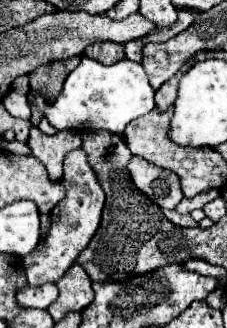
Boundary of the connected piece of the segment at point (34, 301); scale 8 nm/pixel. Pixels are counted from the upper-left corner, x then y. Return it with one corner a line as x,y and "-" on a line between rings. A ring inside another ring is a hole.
40,285
40,287
24,287
18,295
18,303
24,307
36,307
36,309
48,309
52,301
58,297
58,287
56,285

